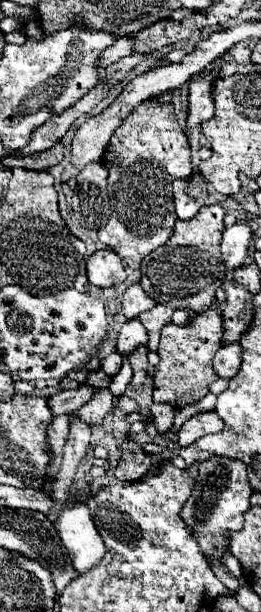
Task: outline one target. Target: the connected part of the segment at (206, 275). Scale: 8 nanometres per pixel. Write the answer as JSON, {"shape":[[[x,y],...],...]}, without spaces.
{"shape":[[[214,203],[202,207],[188,221],[176,221],[172,237],[142,261],[140,285],[156,301],[154,309],[138,317],[148,331],[148,345],[146,345],[148,351],[158,351],[160,329],[172,321],[172,313],[176,309],[188,309],[200,313],[216,301],[216,289],[220,289],[226,271],[220,255],[224,215],[226,215],[224,207],[220,203]]]}

